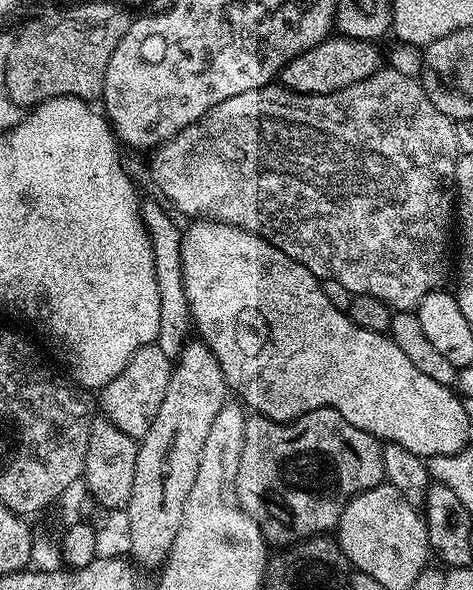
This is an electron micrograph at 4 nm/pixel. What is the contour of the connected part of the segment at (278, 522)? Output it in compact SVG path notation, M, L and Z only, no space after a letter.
M319 408L286 424L255 414L245 419L236 475L236 503L255 520L269 545L291 546L310 536L331 533L331 528L333 531L339 525L344 507L357 492L382 483L385 479L381 441L366 434L366 430L358 430L358 426L350 426L338 410Z

